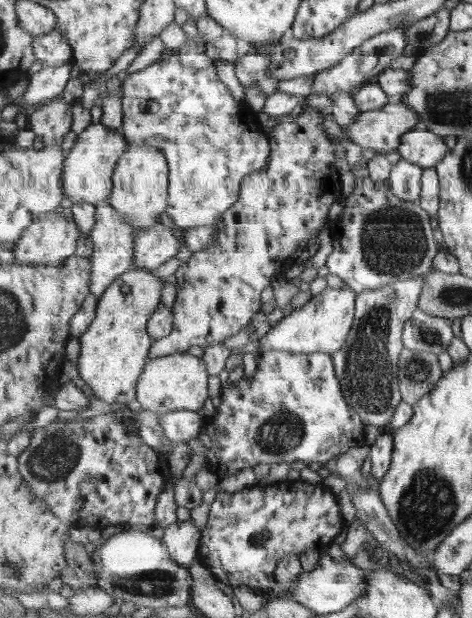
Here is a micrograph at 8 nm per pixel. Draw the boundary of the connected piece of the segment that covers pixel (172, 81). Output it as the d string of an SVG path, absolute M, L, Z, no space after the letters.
M188 19L182 27L189 37L178 56L168 56L147 68L129 74L123 81L122 132L132 145L155 146L167 158L170 167L169 205L167 214L182 229L214 225L228 209L238 202L244 178L266 169L271 156L271 143L265 131L266 122L246 122L250 109L234 98L224 82L220 82L214 60L206 56L206 45L198 42L197 21Z

